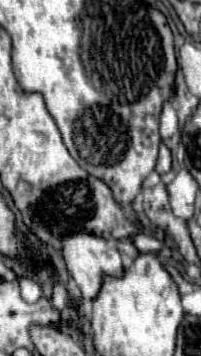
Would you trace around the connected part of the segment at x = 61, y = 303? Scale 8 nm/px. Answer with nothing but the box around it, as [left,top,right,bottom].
[52,284,70,310]

